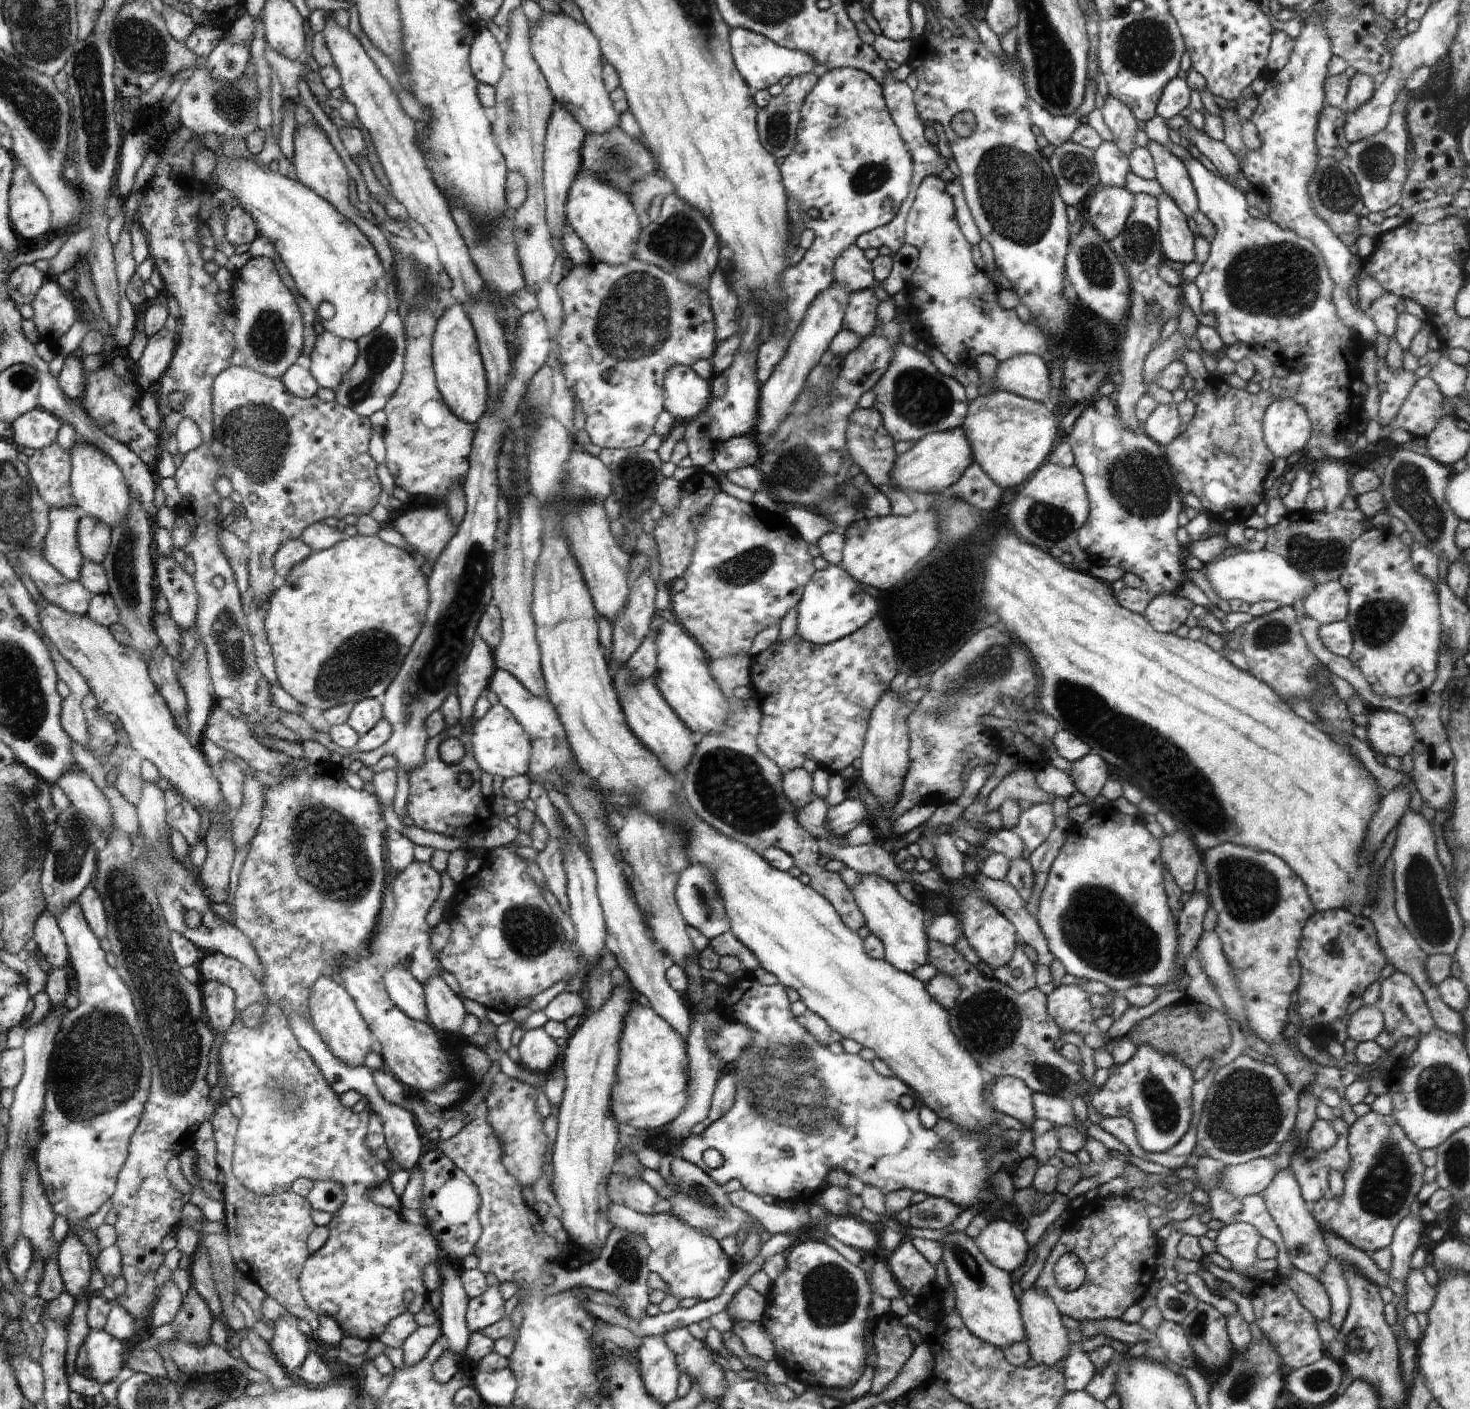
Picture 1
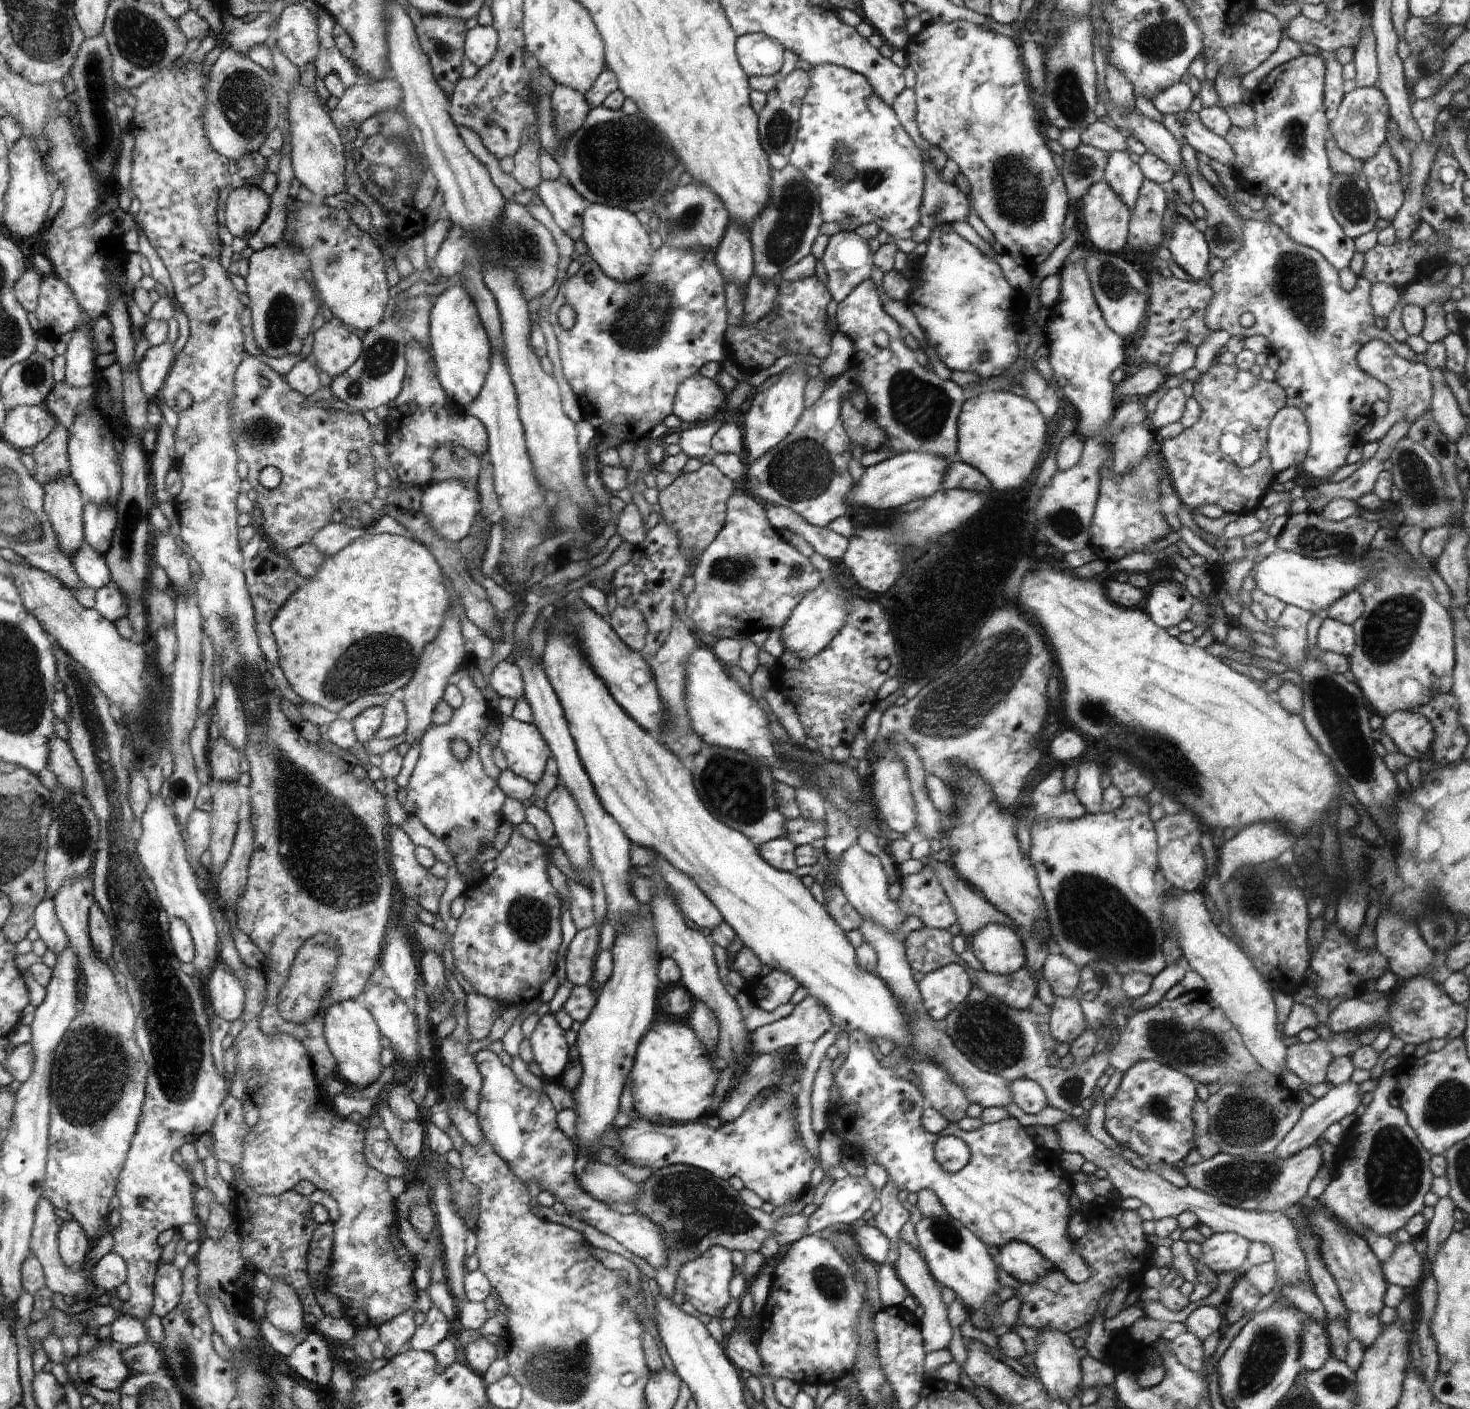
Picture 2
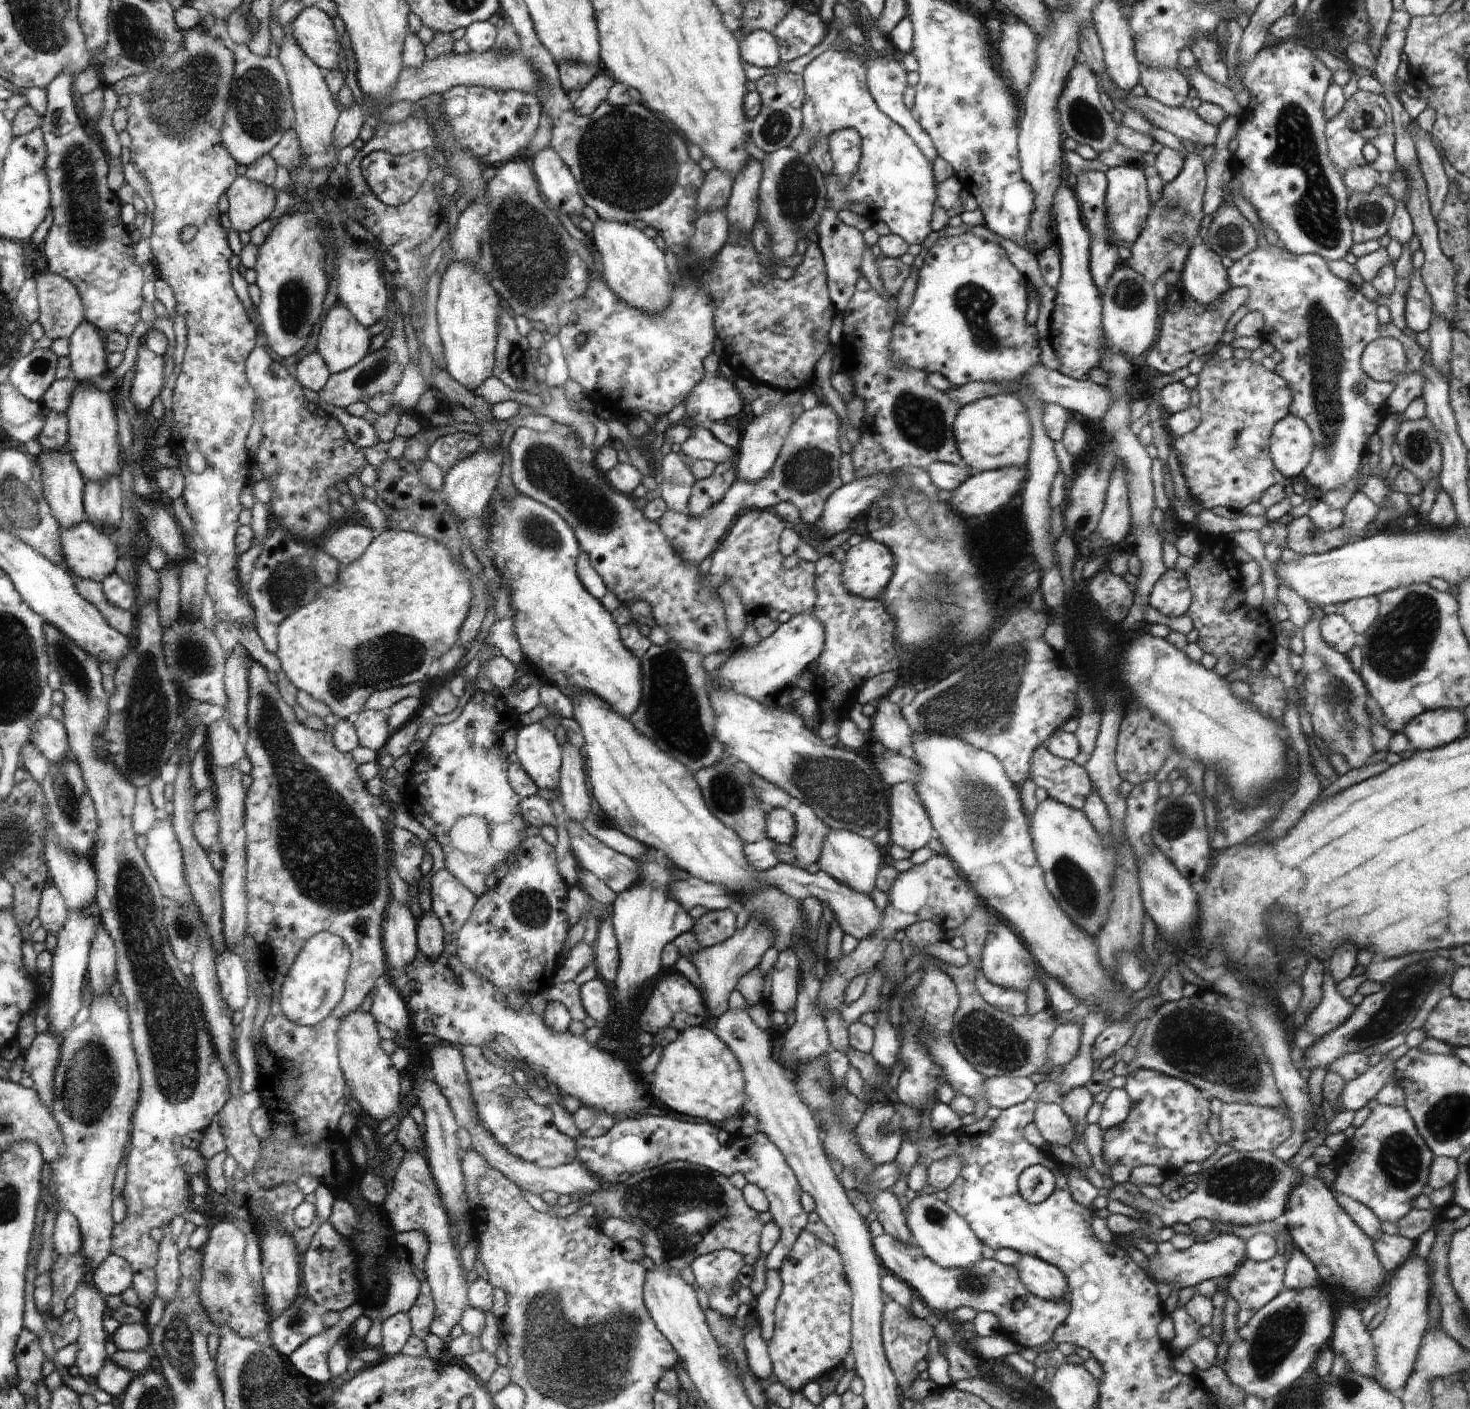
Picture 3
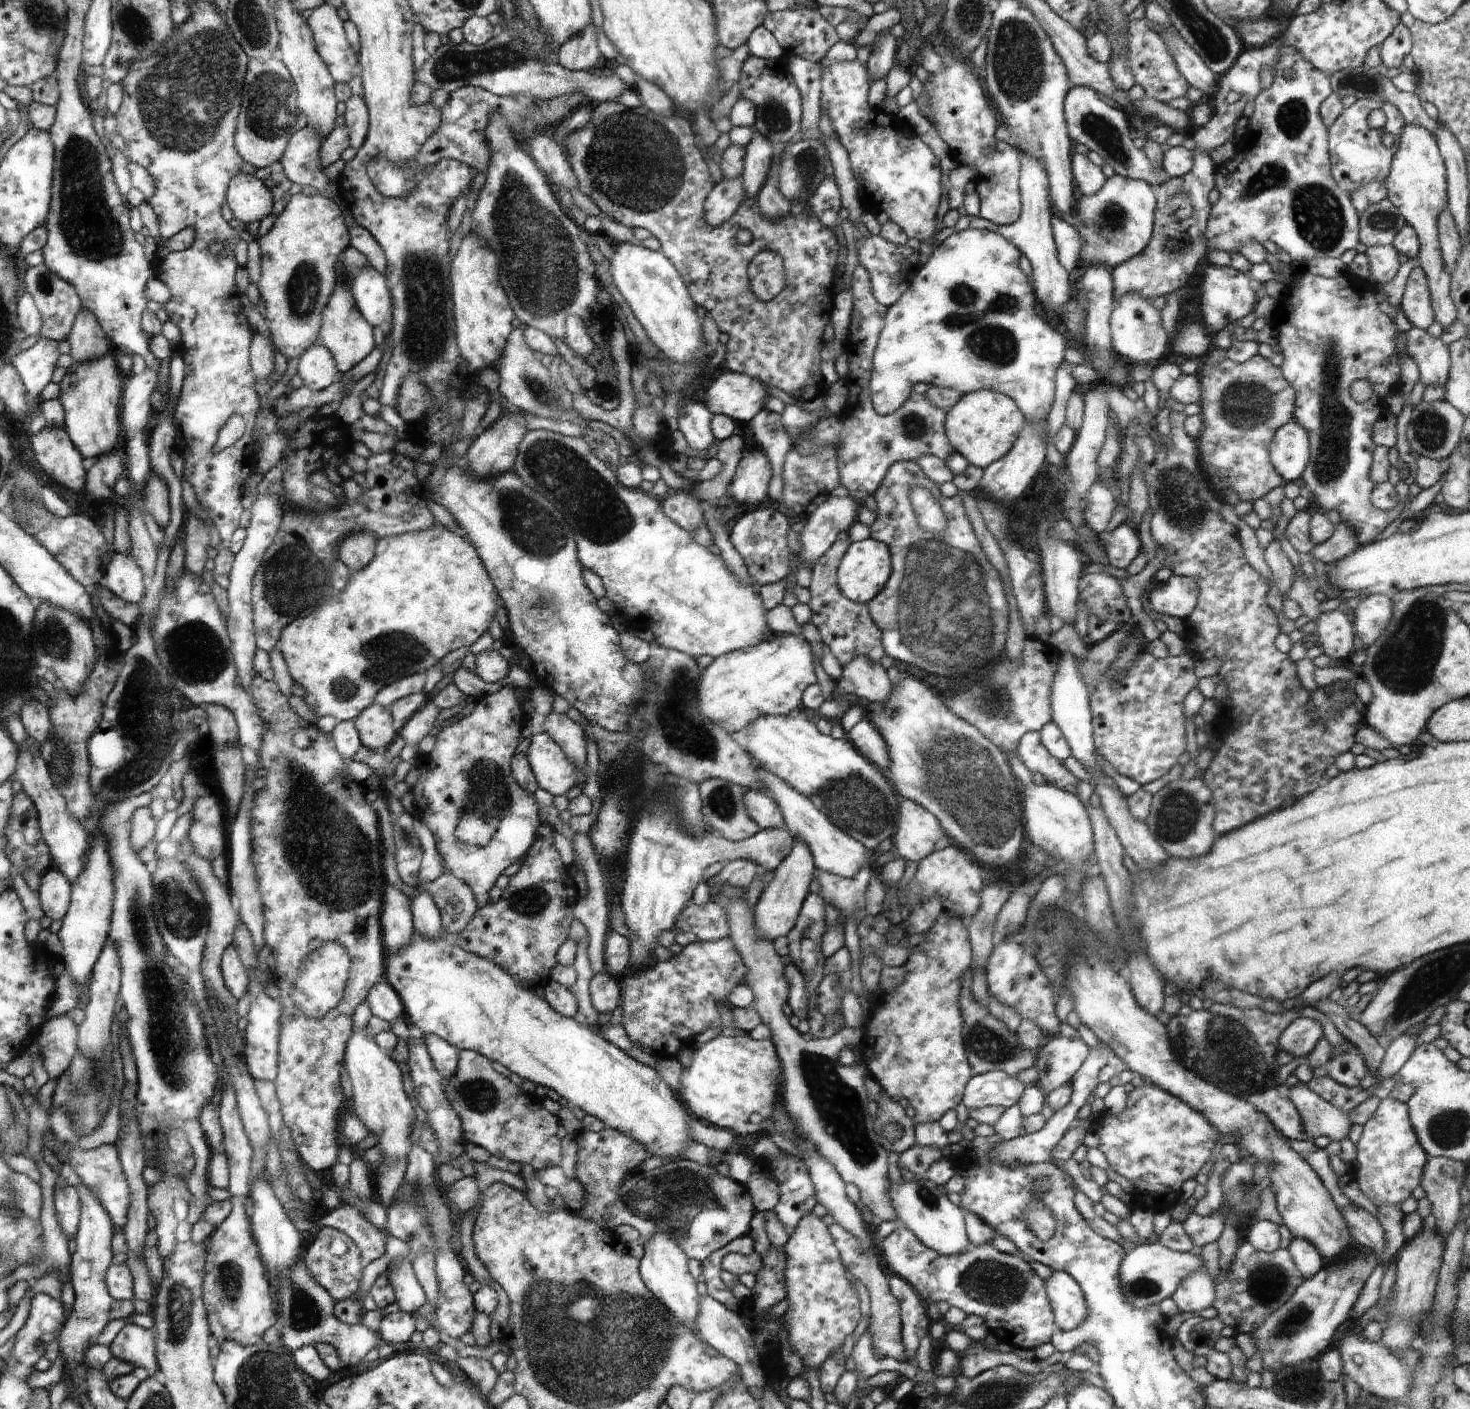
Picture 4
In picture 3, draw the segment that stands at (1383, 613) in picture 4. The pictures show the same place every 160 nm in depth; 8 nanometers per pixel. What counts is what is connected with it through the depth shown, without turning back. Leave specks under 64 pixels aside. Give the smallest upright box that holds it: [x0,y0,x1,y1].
[1338,597,1378,636]

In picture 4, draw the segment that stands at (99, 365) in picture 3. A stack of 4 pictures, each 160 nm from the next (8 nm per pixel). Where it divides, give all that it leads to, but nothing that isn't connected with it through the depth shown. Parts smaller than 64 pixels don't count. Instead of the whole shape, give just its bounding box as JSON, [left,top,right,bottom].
[68,309,110,362]

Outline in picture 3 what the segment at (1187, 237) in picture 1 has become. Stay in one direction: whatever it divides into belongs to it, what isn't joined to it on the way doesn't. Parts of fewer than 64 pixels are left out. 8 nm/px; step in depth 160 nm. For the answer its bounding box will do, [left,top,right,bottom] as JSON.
[1181,242,1231,305]

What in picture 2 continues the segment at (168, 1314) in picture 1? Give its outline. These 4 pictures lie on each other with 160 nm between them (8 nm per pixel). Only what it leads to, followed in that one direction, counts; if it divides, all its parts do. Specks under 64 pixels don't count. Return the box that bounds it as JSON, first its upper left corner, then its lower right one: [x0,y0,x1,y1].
[153,1262,183,1318]

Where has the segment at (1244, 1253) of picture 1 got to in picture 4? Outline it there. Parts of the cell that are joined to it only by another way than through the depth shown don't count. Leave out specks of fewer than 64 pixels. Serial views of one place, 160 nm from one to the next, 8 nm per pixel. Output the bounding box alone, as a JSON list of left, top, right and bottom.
[1118,1242,1206,1309]

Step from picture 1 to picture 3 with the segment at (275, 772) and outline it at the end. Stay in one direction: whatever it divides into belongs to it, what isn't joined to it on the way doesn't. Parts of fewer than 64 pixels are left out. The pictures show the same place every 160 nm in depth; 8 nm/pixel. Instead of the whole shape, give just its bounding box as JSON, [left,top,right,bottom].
[224,644,253,730]

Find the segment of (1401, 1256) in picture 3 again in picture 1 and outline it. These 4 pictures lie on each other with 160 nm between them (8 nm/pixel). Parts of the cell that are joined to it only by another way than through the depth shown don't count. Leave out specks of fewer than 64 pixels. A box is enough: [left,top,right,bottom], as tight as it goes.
[1405,1269,1435,1314]

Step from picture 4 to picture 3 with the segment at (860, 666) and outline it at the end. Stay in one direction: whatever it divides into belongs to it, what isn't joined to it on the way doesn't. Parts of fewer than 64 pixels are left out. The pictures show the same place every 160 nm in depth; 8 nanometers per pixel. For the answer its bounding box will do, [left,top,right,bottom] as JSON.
[871,696,911,757]

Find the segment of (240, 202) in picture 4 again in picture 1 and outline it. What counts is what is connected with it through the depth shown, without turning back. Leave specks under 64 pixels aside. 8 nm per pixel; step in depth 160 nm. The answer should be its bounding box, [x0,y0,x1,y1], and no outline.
[224,205,258,247]

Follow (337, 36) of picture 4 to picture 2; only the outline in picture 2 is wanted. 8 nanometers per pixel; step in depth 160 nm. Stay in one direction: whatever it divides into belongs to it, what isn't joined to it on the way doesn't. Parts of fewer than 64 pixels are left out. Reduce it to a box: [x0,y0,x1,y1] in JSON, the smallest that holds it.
[274,3,321,70]

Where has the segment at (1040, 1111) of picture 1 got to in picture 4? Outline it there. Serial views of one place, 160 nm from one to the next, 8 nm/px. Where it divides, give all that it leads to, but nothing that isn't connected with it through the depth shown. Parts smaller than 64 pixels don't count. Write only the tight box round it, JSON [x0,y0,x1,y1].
[961,1070,1026,1111]

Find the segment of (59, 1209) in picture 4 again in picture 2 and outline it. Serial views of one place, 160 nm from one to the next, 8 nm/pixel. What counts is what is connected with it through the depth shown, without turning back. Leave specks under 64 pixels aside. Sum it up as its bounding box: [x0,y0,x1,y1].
[57,1219,92,1271]

